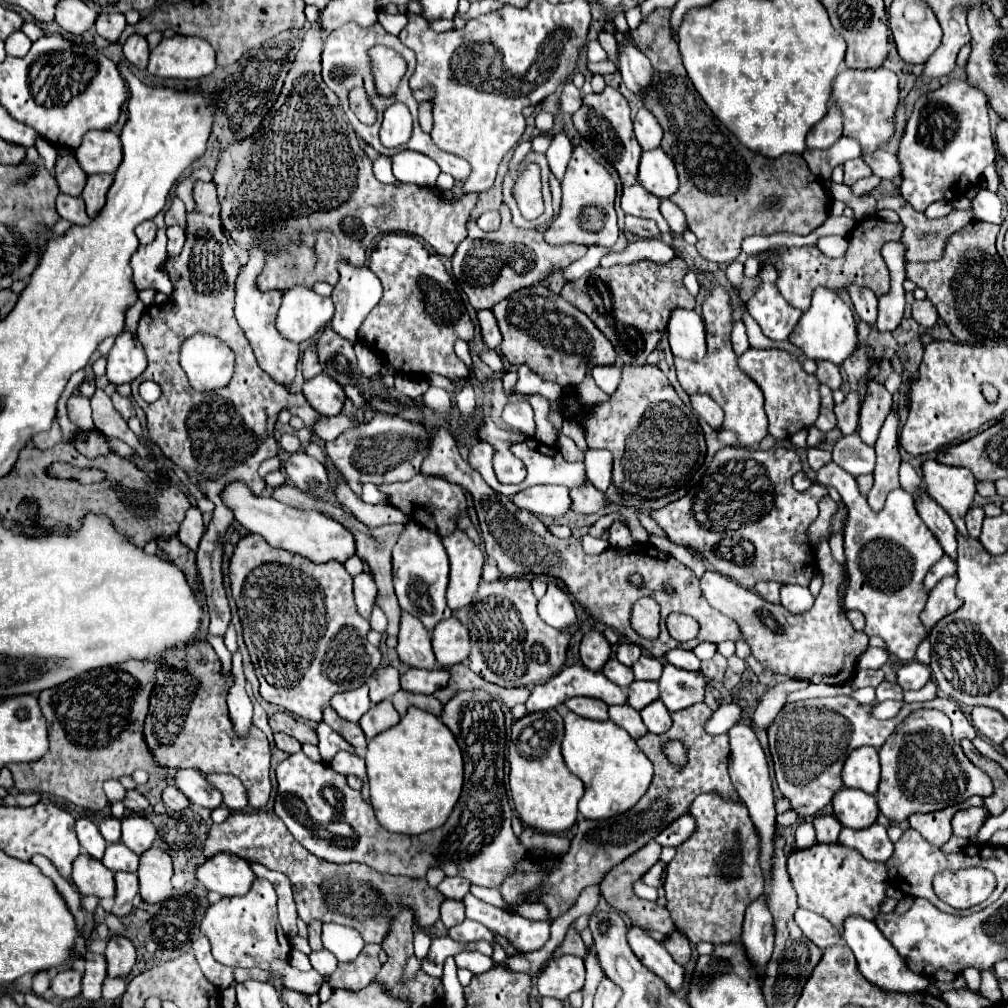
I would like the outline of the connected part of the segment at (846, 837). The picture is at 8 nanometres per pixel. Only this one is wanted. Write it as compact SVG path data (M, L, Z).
M878 822L864 830L842 828L838 842L848 848L858 850L866 860L886 862L892 856L892 842L886 834L886 828Z

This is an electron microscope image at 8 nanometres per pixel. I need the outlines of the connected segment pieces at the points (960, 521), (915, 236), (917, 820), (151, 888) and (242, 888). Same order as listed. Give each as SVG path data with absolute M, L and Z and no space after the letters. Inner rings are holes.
M926 460L922 464L926 492L948 512L956 530L966 536L964 516L974 502L974 476L968 468L944 466L936 460Z
M884 196L876 202L876 212L878 210L884 210L884 208L890 208L890 210L896 210L902 224L904 224L904 236L902 236L902 242L906 244L906 262L928 262L928 260L938 260L944 252L944 244L946 240L958 232L964 224L968 224L970 220L974 220L974 210L968 208L968 210L952 210L948 216L942 216L942 218L926 218L924 212L918 212L914 210L910 204L906 204L902 200L902 196Z
M972 796L970 800L950 806L946 810L938 810L938 812L930 812L930 814L914 814L908 818L910 828L914 828L916 832L922 834L924 840L928 840L932 846L942 846L950 840L950 820L958 810L970 808L971 806L983 806L984 801L980 796Z
M150 848L140 856L140 896L148 904L162 902L172 896L172 860L160 848Z
M224 852L202 862L196 876L208 890L218 892L220 896L242 896L256 878L246 860Z

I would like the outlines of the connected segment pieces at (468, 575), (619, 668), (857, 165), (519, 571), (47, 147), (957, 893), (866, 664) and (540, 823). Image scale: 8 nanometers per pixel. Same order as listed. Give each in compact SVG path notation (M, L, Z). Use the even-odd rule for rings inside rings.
M454 530L442 542L450 558L448 606L456 612L458 608L468 606L476 596L484 554L462 530Z
M612 658L604 668L602 672L614 682L618 684L620 688L628 688L632 682L634 682L634 672L630 666L624 666L622 662L618 662L616 658Z
M862 158L852 160L852 162L846 162L846 166L844 166L844 184L846 184L846 186L852 186L856 180L866 178L866 176L870 176L870 174L872 174L872 170L864 164Z
M438 428L430 432L430 448L428 448L428 456L424 460L424 474L430 476L444 476L448 482L460 484L462 488L466 488L472 496L474 496L474 508L480 520L480 530L482 530L482 540L484 540L484 548L486 554L490 558L496 560L498 570L502 572L504 578L526 578L532 580L534 576L550 576L556 578L560 582L566 584L568 592L576 598L576 602L580 604L580 608L596 622L610 626L614 630L618 630L618 634L626 636L628 640L636 642L638 646L644 648L644 652L648 652L654 658L664 660L664 656L674 650L674 648L682 648L682 650L692 650L696 648L700 642L714 642L720 644L724 640L744 640L742 630L738 628L738 624L734 624L734 620L730 620L728 616L722 616L718 610L714 610L706 598L702 596L700 590L700 582L698 578L692 574L692 570L688 570L684 564L680 564L676 558L658 552L652 544L634 544L632 548L608 548L598 556L588 556L582 550L582 542L574 536L560 540L554 534L550 534L550 530L532 514L526 512L524 508L514 506L512 498L506 496L498 496L484 480L482 476L478 476L478 472L474 468L470 468L468 462L462 460L458 446L452 438L452 434L446 428ZM638 572L644 578L644 588L638 590L634 586L628 584L628 576ZM662 584L670 584L674 586L676 594L670 596L662 590ZM640 596L650 596L660 604L660 634L654 640L648 640L636 632L632 632L630 626L630 612L632 612L632 604L640 598ZM672 612L684 612L694 616L700 622L700 634L690 640L690 642L676 642L668 630L666 630L666 616Z
M42 138L36 140L36 148L38 148L40 156L44 158L44 166L48 170L52 170L54 164L56 164L56 158L58 158L58 150L52 144L46 144L46 140L42 140Z
M962 868L956 872L944 870L936 874L934 892L940 900L954 908L970 908L984 902L996 888L996 876L986 868Z
M869 647L858 659L857 669L880 669L887 662L888 657L886 651Z
M558 710L532 712L512 726L510 736L510 790L514 808L520 820L546 834L568 830L578 816L578 802L584 794L584 784L568 772L560 754L564 722Z

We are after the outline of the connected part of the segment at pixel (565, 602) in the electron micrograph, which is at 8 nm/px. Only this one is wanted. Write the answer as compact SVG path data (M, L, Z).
M550 584L546 596L538 602L538 614L548 626L560 632L566 632L576 624L576 610L572 606L572 600L556 584Z

